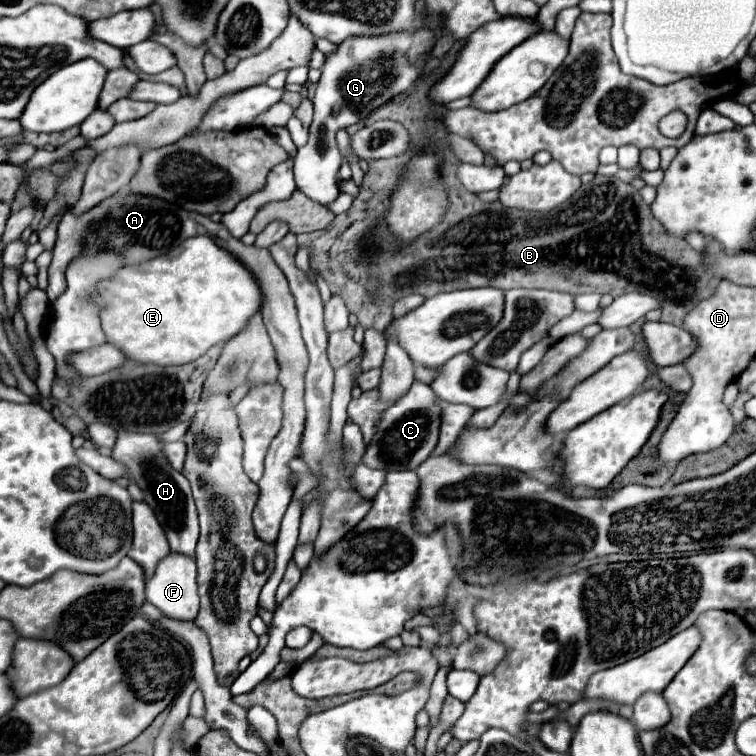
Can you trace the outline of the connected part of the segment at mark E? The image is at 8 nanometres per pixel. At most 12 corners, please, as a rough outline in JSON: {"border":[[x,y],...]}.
{"border":[[209,235],[97,283],[107,343],[183,365],[259,311]]}

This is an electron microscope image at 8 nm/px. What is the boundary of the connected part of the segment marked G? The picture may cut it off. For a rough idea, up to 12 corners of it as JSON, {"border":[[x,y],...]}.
{"border":[[353,37],[327,55],[299,191],[337,199],[335,133],[409,91],[435,37]]}

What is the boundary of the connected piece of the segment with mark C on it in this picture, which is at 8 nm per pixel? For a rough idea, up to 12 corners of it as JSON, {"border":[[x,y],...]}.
{"border":[[415,381],[381,417],[363,463],[413,471],[437,447],[439,397]]}

